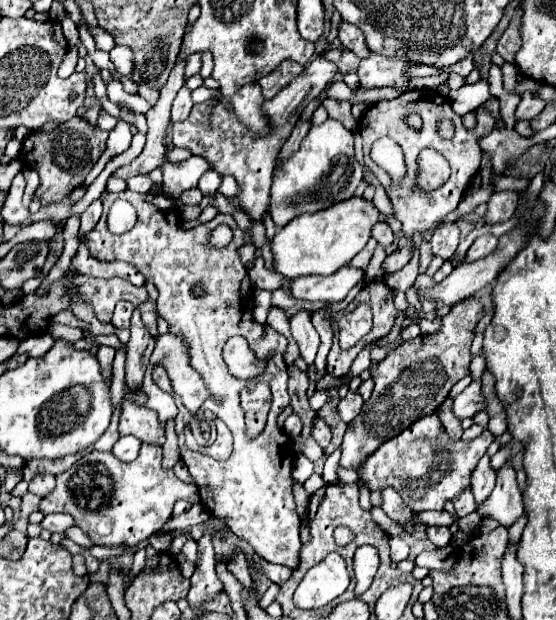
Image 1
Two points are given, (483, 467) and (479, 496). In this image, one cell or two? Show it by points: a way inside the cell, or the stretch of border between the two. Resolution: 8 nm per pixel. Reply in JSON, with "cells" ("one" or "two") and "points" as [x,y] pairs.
{"cells":"one","points":[[478,492]]}

